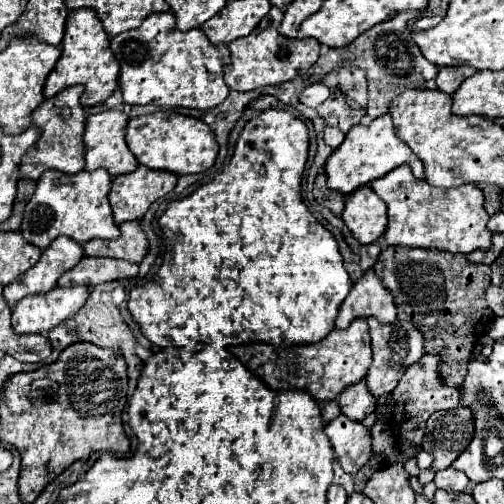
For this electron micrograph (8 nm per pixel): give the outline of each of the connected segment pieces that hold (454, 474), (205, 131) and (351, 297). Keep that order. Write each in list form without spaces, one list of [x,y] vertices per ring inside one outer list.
[[[453,466],[445,468],[445,470],[439,470],[435,474],[433,482],[435,482],[437,488],[447,490],[447,492],[463,492],[463,490],[469,488],[469,478],[465,476],[465,472],[455,470]]]
[[[155,112],[131,118],[127,124],[125,140],[139,164],[155,170],[167,170],[177,176],[195,174],[211,168],[219,152],[215,136],[205,122],[175,112]]]
[[[373,268],[363,272],[363,276],[357,282],[353,282],[351,292],[341,304],[335,326],[347,328],[349,322],[359,316],[363,318],[375,316],[383,324],[393,322],[397,318],[393,296],[389,294],[389,290],[385,290],[381,280],[375,276]]]

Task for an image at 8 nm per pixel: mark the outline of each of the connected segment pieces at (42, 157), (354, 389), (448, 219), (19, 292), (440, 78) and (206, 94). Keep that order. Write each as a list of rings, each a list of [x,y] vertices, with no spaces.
[[[73,86],[63,90],[61,94],[43,100],[37,110],[33,110],[31,120],[33,126],[41,130],[41,138],[21,160],[21,176],[27,180],[39,180],[45,170],[59,170],[65,174],[77,174],[85,166],[85,150],[83,150],[83,128],[85,128],[85,112],[79,104],[83,88]]]
[[[361,380],[353,386],[347,386],[339,394],[339,404],[341,404],[341,412],[345,416],[349,416],[351,420],[363,420],[367,414],[375,412],[377,398],[373,398],[373,394],[369,394],[365,380]]]
[[[409,166],[391,170],[371,182],[371,188],[383,198],[389,210],[385,242],[391,246],[435,248],[447,252],[469,254],[477,248],[491,246],[491,230],[487,228],[489,214],[483,208],[483,192],[475,184],[459,188],[435,188],[427,180],[417,180]]]
[[[55,238],[43,252],[39,262],[27,270],[21,278],[3,288],[7,304],[13,308],[29,294],[49,292],[57,286],[61,274],[71,270],[83,258],[83,246],[71,238]]]
[[[445,66],[439,70],[435,82],[437,82],[437,88],[443,90],[445,94],[455,94],[455,90],[461,86],[461,82],[465,78],[469,78],[471,74],[475,74],[475,70],[471,66]]]
[[[155,12],[153,16],[147,16],[139,28],[113,36],[111,50],[121,68],[119,86],[125,104],[155,104],[169,108],[183,106],[183,108],[209,110],[213,106],[219,106],[229,94],[229,86],[225,86],[223,80],[223,66],[229,60],[227,44],[211,44],[199,28],[187,32],[177,30],[171,12]]]

